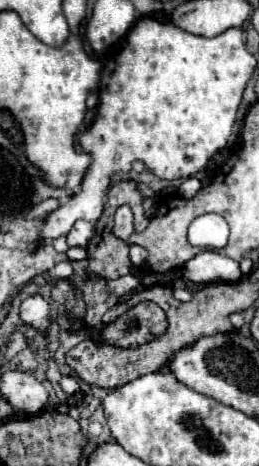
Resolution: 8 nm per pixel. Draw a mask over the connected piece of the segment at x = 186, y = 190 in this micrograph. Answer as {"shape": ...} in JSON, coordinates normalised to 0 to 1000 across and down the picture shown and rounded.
{"shape":[[[722,380],[722,384],[707,384],[707,393],[699,393],[699,401],[691,401],[699,418],[722,423],[722,427],[737,427],[768,406],[776,406],[776,393],[768,393],[761,380]]]}

